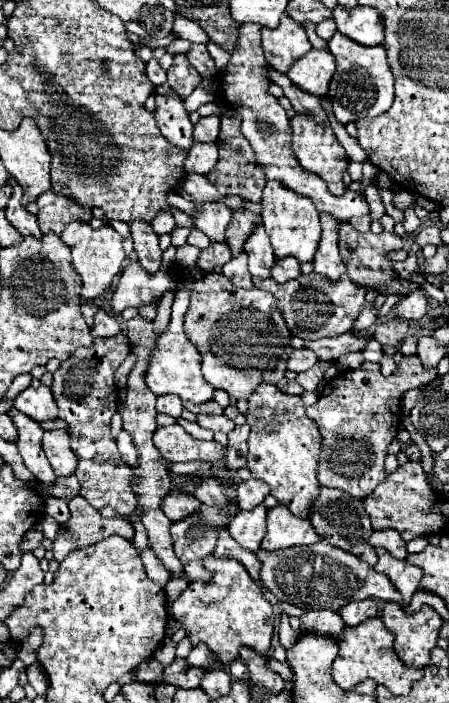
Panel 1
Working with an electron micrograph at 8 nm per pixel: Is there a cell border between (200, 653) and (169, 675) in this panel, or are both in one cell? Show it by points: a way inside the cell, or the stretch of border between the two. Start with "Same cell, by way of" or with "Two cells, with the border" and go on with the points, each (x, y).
Two cells, with the border (186, 658), (187, 663), (191, 667), (203, 668), (206, 670)

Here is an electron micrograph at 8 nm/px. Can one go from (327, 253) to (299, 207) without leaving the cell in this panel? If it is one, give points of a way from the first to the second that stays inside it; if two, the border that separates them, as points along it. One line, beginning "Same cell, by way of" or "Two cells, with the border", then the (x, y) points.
Two cells, with the border (312, 263), (313, 259), (315, 258), (315, 255), (317, 254), (317, 249), (319, 249), (319, 243), (322, 239), (320, 212)

